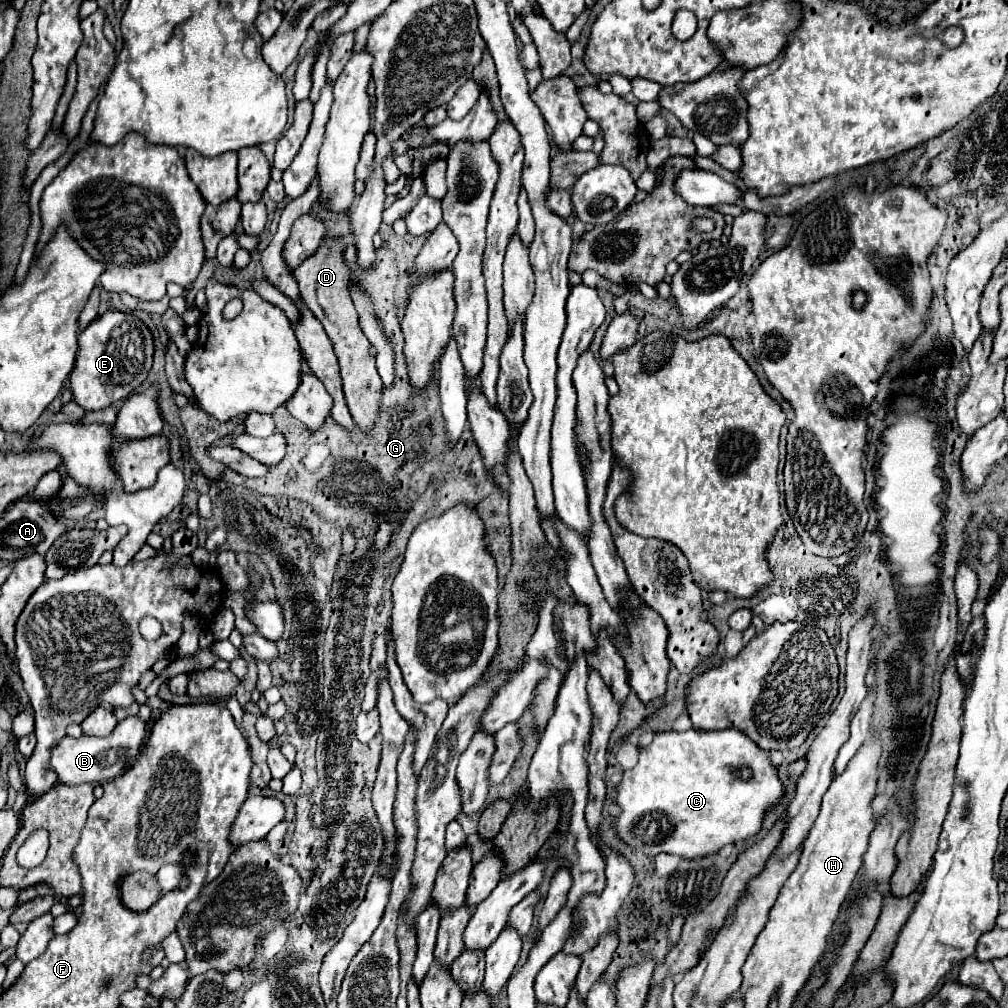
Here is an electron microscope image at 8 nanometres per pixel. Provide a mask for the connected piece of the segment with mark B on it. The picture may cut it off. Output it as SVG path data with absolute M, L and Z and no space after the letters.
M127 717L117 723L111 735L107 737L65 737L51 753L51 769L57 773L59 781L65 785L81 785L81 783L105 783L125 773L125 769L135 763L139 757L145 739L149 735L149 727L141 717Z

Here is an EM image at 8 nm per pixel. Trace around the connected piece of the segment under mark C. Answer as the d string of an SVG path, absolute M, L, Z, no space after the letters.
M739 729L663 731L655 733L649 747L641 749L637 765L623 773L623 779L617 785L617 805L621 807L621 813L615 827L627 845L645 855L673 853L685 859L699 859L715 855L723 845L735 845L755 837L763 827L765 813L779 805L783 797L785 785L779 779L769 753Z

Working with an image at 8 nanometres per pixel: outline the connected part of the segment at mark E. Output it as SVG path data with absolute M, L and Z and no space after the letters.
M109 309L79 335L77 361L69 377L75 403L79 403L85 411L99 411L107 405L125 401L147 379L153 353L153 335L147 325L131 313Z

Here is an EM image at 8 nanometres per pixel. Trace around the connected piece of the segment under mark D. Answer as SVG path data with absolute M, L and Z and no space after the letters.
M341 237L323 239L317 253L307 257L295 271L295 279L299 283L299 293L305 301L305 305L313 311L313 315L321 321L323 329L327 331L335 355L341 365L341 379L343 379L343 391L349 405L349 411L355 419L357 429L369 431L377 425L381 417L381 395L383 395L383 383L375 367L375 357L369 353L369 341L359 329L357 311L349 295L349 269L345 265L345 243Z

